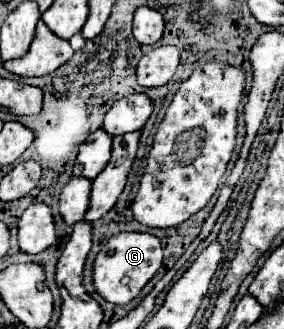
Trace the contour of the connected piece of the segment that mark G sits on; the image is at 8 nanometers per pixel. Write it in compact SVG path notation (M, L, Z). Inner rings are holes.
M121 232L117 236L111 236L109 242L101 248L101 252L95 258L93 264L93 280L97 292L113 304L127 304L131 302L141 288L155 276L155 272L163 264L163 248L161 242L147 232ZM123 278L129 278L125 284Z

